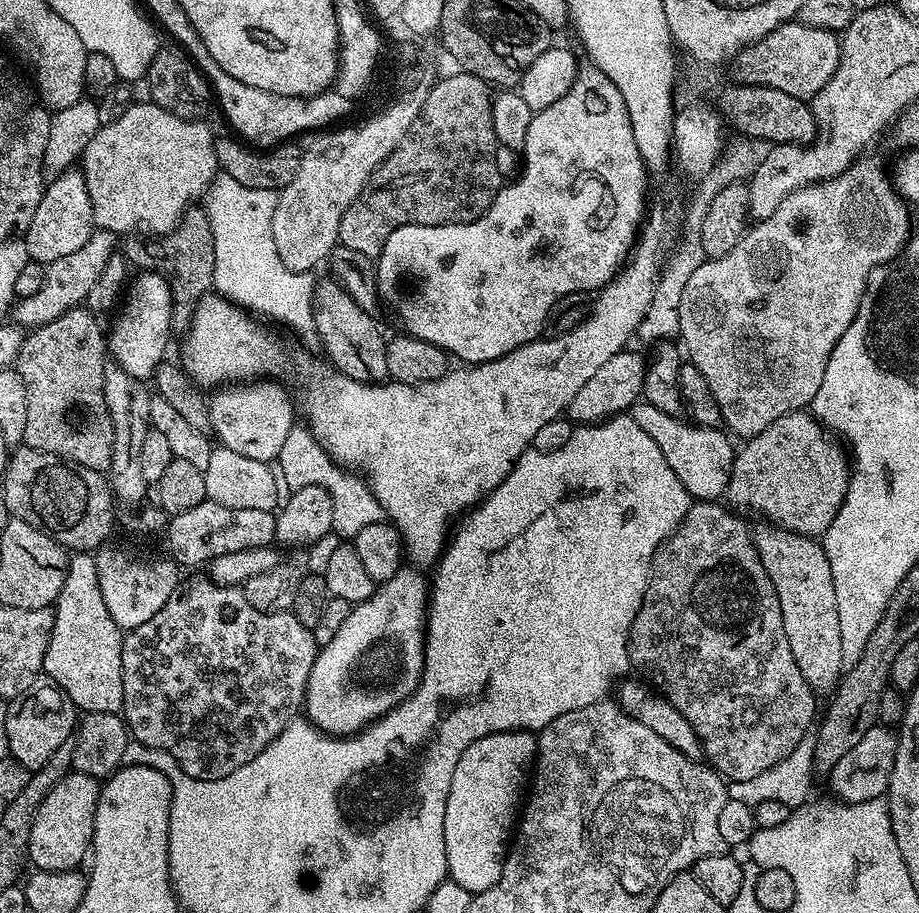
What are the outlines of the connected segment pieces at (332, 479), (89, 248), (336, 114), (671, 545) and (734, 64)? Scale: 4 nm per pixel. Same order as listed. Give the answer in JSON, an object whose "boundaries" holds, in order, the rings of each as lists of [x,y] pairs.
{"boundaries":[[[[293,426],[290,434],[286,434],[286,443],[282,445],[278,457],[278,476],[285,489],[320,486],[330,494],[334,508],[333,533],[355,534],[358,530],[362,530],[362,526],[370,526],[374,522],[385,519],[384,510],[376,495],[368,488],[368,482],[363,475],[345,470],[337,464],[326,454],[322,445],[312,437],[312,431],[306,426]]],[[[93,231],[89,240],[78,250],[71,251],[70,254],[63,255],[62,258],[46,266],[46,278],[42,278],[42,286],[38,286],[38,290],[30,294],[30,298],[19,298],[15,301],[10,312],[11,319],[19,327],[31,330],[42,327],[46,322],[54,322],[54,318],[66,314],[66,310],[81,307],[90,294],[90,290],[94,288],[99,275],[102,274],[107,260],[117,251],[117,248],[117,233]]],[[[325,90],[323,92],[320,92],[317,96],[272,96],[270,102],[272,102],[272,108],[228,108],[224,112],[224,116],[226,119],[228,119],[228,124],[230,127],[233,128],[231,131],[235,133],[237,137],[241,141],[247,142],[249,145],[252,146],[280,146],[283,144],[280,144],[283,142],[283,140],[288,140],[291,138],[291,136],[299,137],[301,134],[309,134],[314,133],[317,130],[324,130],[327,129],[329,126],[335,125],[337,122],[335,120],[340,120],[343,118],[343,116],[348,116],[352,112],[352,107],[354,107],[353,101],[347,100],[347,98],[341,96],[340,93],[336,92],[335,90]]],[[[701,500],[689,506],[683,522],[654,554],[652,570],[648,574],[648,588],[641,595],[640,609],[638,614],[632,617],[632,625],[626,634],[627,663],[631,667],[633,664],[641,672],[637,673],[661,696],[665,696],[670,706],[674,706],[674,710],[678,710],[678,714],[682,714],[682,718],[690,722],[690,726],[694,726],[694,734],[700,740],[703,755],[708,755],[707,763],[729,781],[758,778],[762,770],[770,770],[770,766],[782,762],[782,758],[786,758],[806,739],[813,727],[812,719],[815,716],[817,719],[818,716],[817,693],[812,691],[806,678],[802,678],[802,670],[798,670],[798,662],[794,662],[794,654],[790,654],[790,642],[786,642],[786,626],[782,626],[782,606],[778,606],[778,594],[758,558],[753,533],[735,515],[739,516],[715,500]]],[[[799,22],[780,24],[770,34],[747,44],[730,61],[733,81],[783,90],[799,100],[811,101],[813,96],[834,78],[840,61],[841,37],[828,29],[814,29]]]]}

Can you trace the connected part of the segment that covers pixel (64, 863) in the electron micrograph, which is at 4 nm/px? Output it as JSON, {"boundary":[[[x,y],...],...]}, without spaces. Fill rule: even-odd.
{"boundary":[[[75,770],[68,772],[46,794],[42,806],[38,806],[38,814],[34,814],[34,826],[30,826],[30,846],[28,847],[28,859],[33,869],[42,872],[71,872],[81,867],[80,863],[85,863],[92,847],[92,831],[94,830],[94,814],[98,806],[100,797],[101,781],[90,774],[82,774]]]}

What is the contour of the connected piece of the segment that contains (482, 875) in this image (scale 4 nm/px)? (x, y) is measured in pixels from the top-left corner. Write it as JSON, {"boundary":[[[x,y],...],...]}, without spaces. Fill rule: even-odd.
{"boundary":[[[513,730],[510,732],[495,732],[489,736],[480,736],[473,744],[464,745],[462,758],[456,760],[454,774],[448,778],[448,797],[446,798],[446,814],[442,818],[442,839],[446,842],[446,862],[448,863],[447,875],[450,880],[460,887],[464,887],[471,894],[490,890],[502,878],[504,860],[508,856],[510,837],[514,832],[514,825],[518,820],[518,809],[522,804],[522,797],[526,792],[526,785],[530,780],[530,773],[533,771],[536,762],[537,737],[528,730]]]}

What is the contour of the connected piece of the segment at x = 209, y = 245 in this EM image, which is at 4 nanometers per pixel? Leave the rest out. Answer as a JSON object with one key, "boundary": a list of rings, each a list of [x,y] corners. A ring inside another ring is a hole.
{"boundary":[[[200,206],[187,208],[176,223],[176,229],[162,236],[145,238],[140,234],[125,235],[122,255],[133,269],[151,270],[164,276],[172,295],[172,328],[187,329],[197,302],[213,291],[214,234],[210,230],[207,211]]]}

